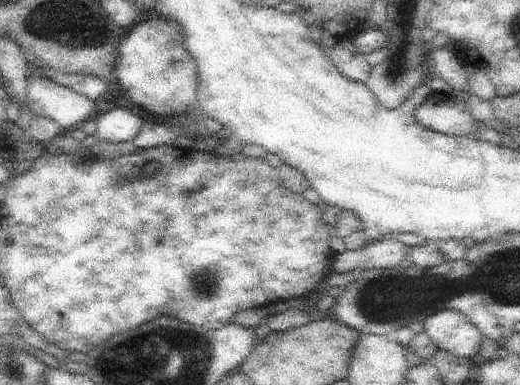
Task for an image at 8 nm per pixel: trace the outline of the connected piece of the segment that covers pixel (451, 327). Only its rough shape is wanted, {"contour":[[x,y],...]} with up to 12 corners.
{"contour":[[443,309],[424,323],[438,349],[476,360],[483,333],[463,313]]}

